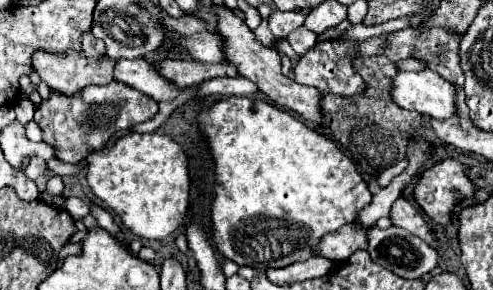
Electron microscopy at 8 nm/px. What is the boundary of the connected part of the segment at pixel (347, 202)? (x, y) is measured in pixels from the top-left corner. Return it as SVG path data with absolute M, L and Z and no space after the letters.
M228 97L224 101L218 101L214 103L208 111L200 113L200 123L202 125L202 131L206 133L208 137L208 143L210 143L210 149L212 149L212 157L214 157L214 201L212 201L212 241L216 243L218 251L238 263L238 265L248 265L256 271L266 271L270 267L278 269L278 267L288 267L292 263L298 263L298 261L308 261L310 257L316 257L318 253L318 245L320 245L320 239L330 233L330 231L338 231L342 225L348 225L348 223L354 223L358 219L358 213L368 207L372 203L372 193L368 189L368 185L364 183L362 175L356 171L356 165L350 161L350 157L346 157L332 139L320 135L318 131L312 131L308 129L302 121L294 119L290 113L274 107L272 103L268 101L252 101L248 97Z

